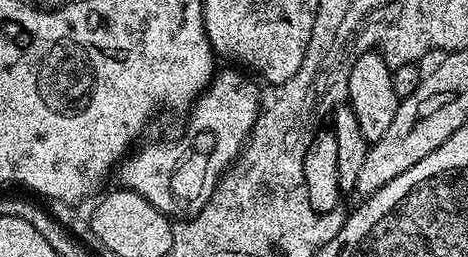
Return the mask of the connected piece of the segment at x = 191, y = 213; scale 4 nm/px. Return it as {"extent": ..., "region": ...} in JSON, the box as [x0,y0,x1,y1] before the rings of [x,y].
{"extent":[115,69,262,219],"region":[[[218,69],[188,111],[189,123],[181,138],[175,139],[173,143],[149,142],[146,146],[138,145],[120,163],[115,174],[115,178],[121,181],[118,183],[155,204],[155,208],[168,214],[170,219],[195,217],[211,200],[226,170],[241,155],[249,140],[249,133],[257,123],[257,113],[261,111],[262,91],[257,90],[256,84],[252,82],[254,79],[248,73],[237,70]]]}

